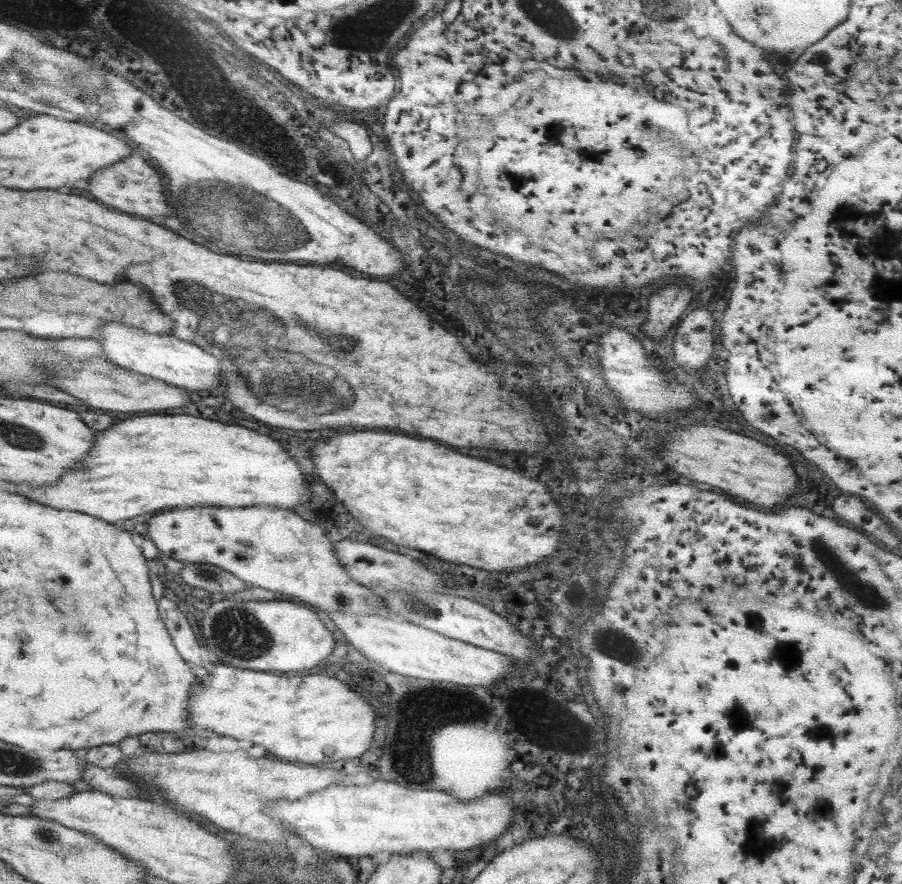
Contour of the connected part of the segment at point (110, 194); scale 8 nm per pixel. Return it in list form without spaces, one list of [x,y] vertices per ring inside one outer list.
[[[138,154],[127,156],[124,160],[97,170],[89,180],[86,190],[109,208],[116,208],[126,214],[138,214],[142,218],[168,216],[170,206],[162,191],[162,175],[147,160]]]

